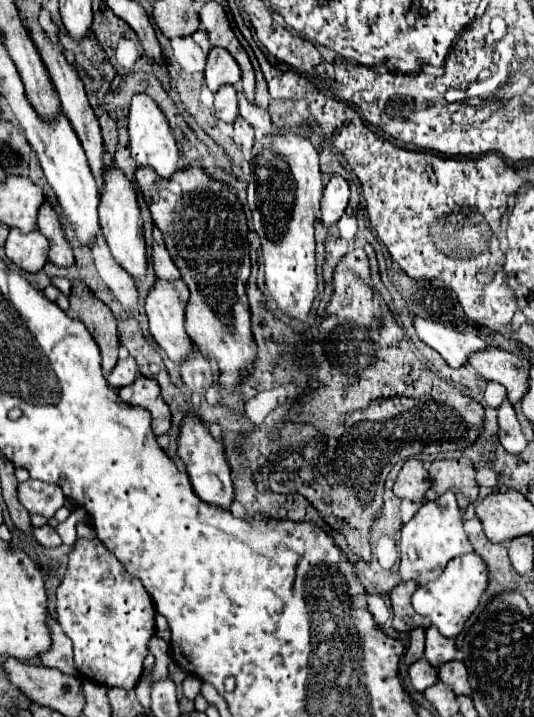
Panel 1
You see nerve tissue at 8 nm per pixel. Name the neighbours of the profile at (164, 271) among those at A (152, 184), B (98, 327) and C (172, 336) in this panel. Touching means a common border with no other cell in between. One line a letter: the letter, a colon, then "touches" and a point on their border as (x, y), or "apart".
A: touches (168, 251)
B: apart
C: touches (167, 278)

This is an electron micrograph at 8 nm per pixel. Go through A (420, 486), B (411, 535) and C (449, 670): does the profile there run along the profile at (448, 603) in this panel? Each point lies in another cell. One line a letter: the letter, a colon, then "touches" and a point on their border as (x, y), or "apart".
A: apart
B: touches (444, 567)
C: apart

